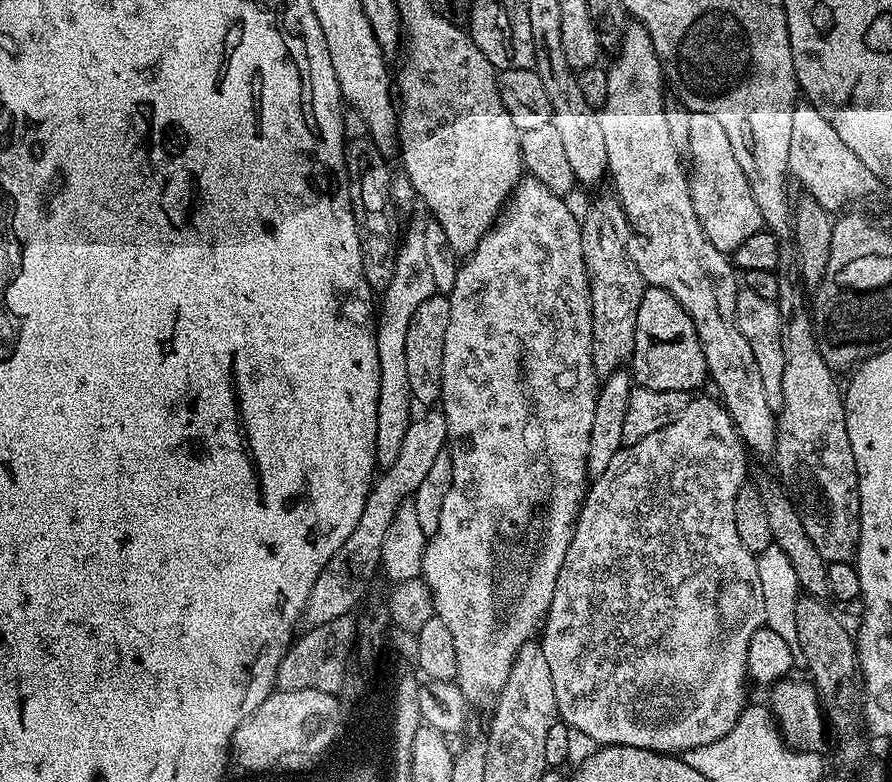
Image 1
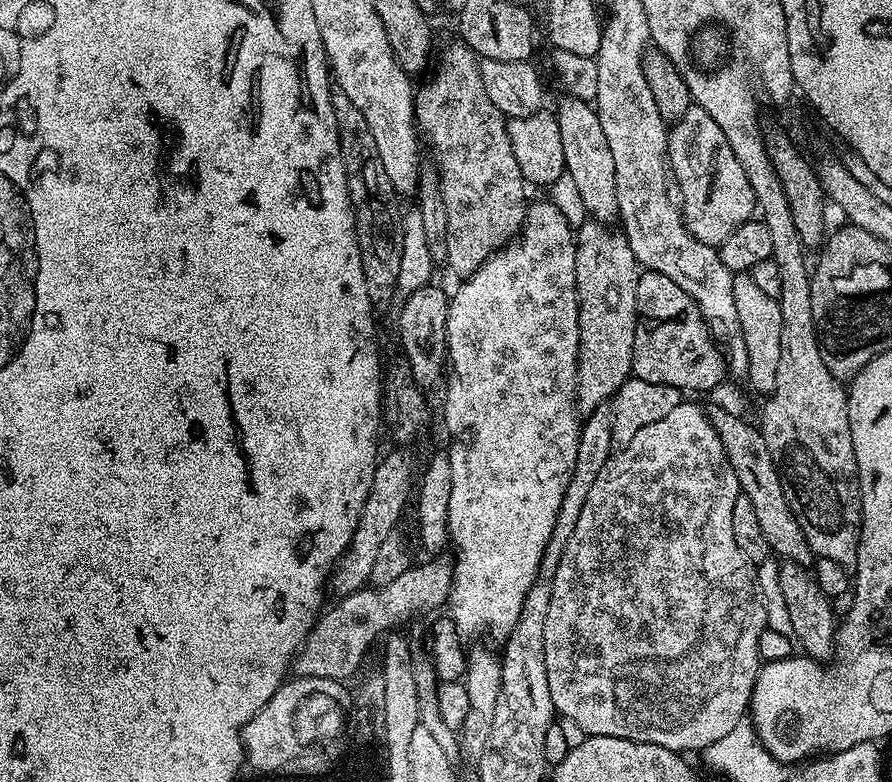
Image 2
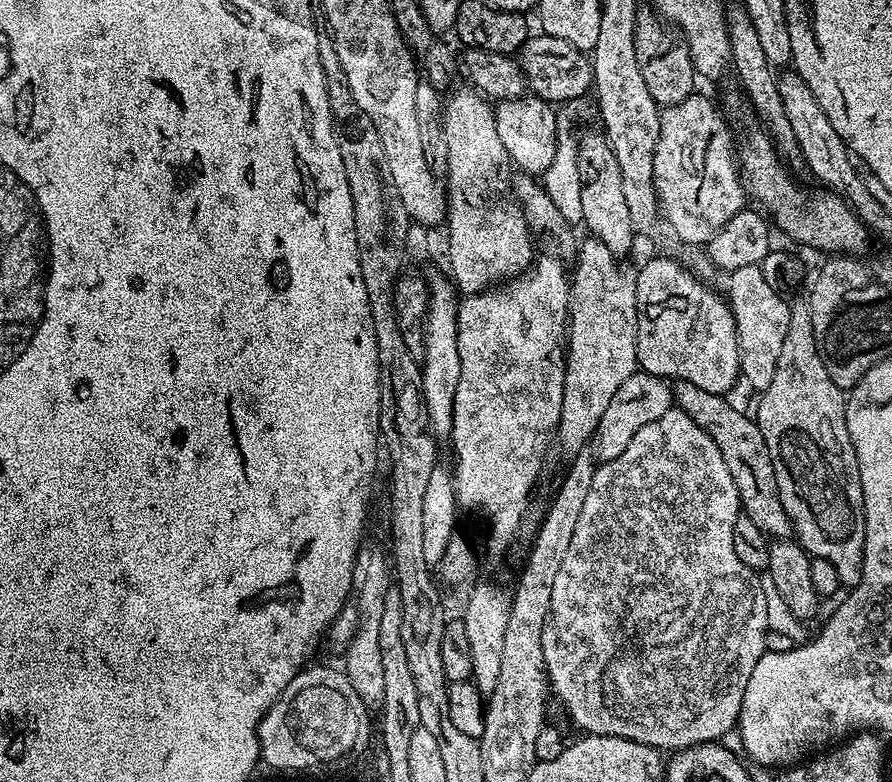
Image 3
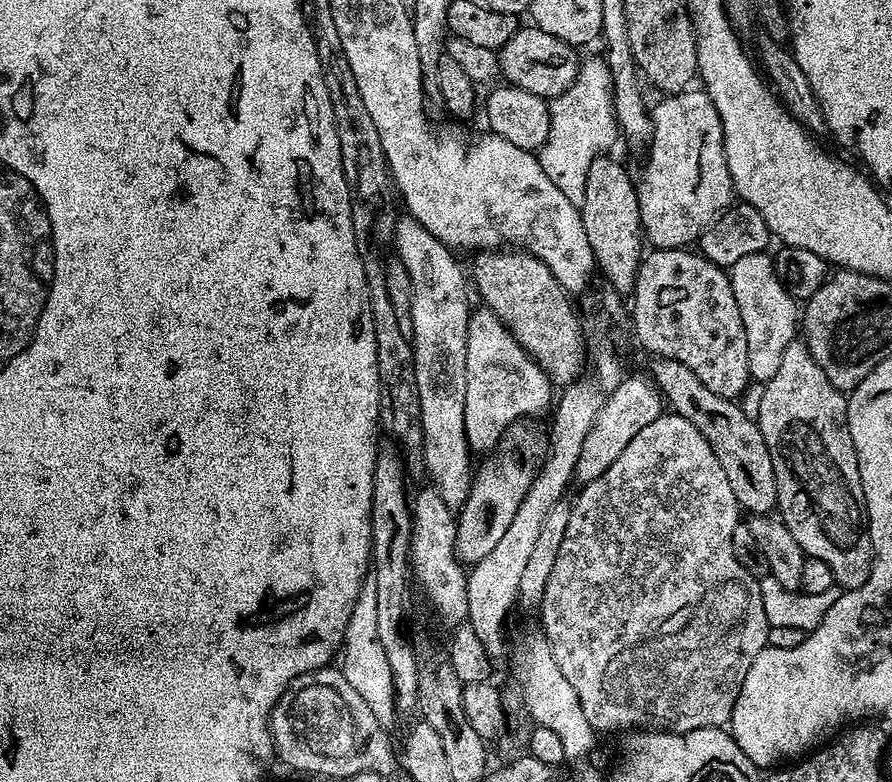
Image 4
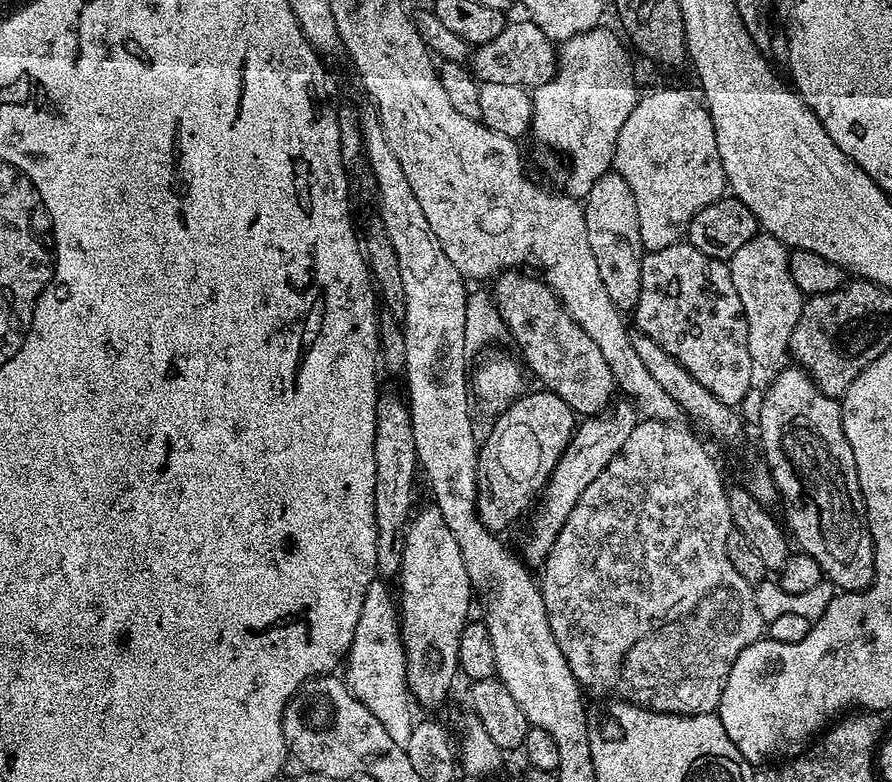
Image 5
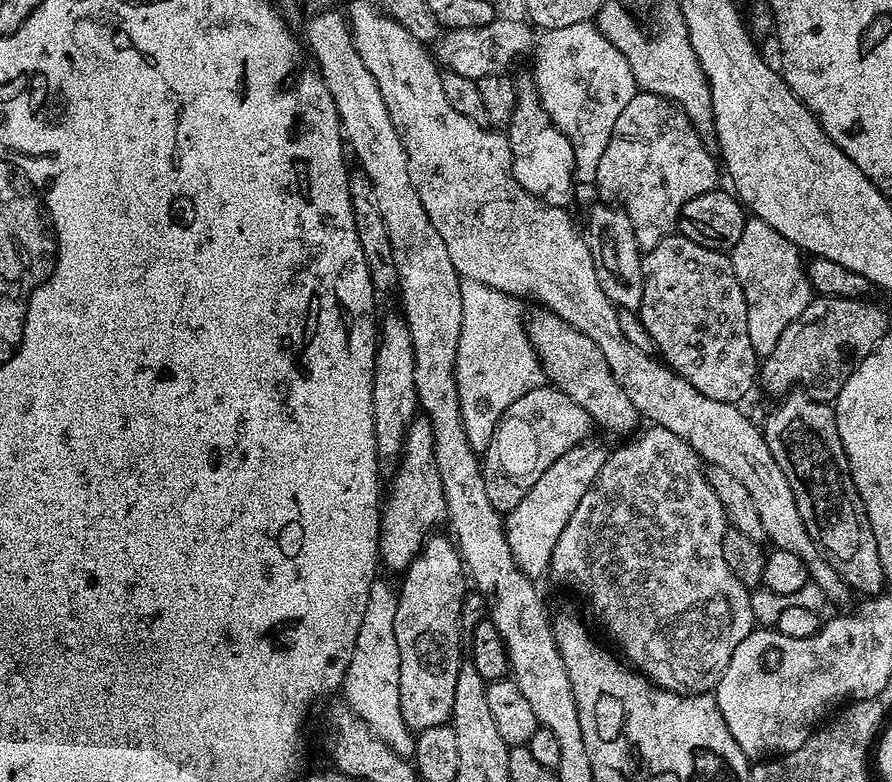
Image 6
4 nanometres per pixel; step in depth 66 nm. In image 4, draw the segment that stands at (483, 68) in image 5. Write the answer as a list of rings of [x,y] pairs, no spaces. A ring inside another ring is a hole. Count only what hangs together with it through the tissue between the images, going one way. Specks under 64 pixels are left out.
[[[517,27],[510,42],[499,49],[500,71],[503,79],[515,88],[530,90],[530,94],[538,94],[543,100],[552,101],[575,82],[581,65],[581,61],[576,58],[577,49],[562,42],[562,38],[554,38],[554,34],[546,34],[546,30],[527,27]]]

